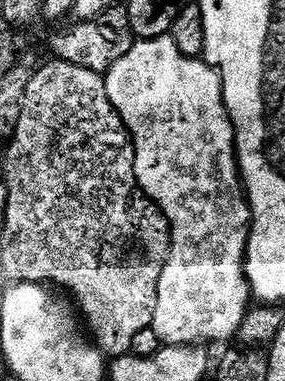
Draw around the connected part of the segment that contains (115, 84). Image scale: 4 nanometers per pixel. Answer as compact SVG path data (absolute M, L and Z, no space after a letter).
M153 35L148 39L141 39L134 44L133 49L123 57L116 61L114 65L109 66L107 70L107 84L109 86L109 97L116 104L122 119L127 123L127 128L135 142L135 152L137 154L137 162L135 163L135 175L137 176L137 181L141 185L141 189L145 192L145 196L149 198L150 201L154 202L160 207L161 212L169 218L170 222L175 226L176 232L172 234L171 237L171 252L169 254L169 260L165 263L165 273L161 276L161 282L159 283L159 299L157 300L157 316L153 318L152 328L157 332L157 338L159 338L165 345L196 345L198 343L209 343L205 341L221 341L224 337L230 337L230 339L236 338L239 327L243 322L245 322L245 317L248 315L251 302L249 302L249 277L245 274L245 257L249 253L249 243L251 240L251 226L253 224L253 210L249 203L249 198L247 196L247 190L243 184L243 178L241 175L241 166L239 164L239 152L237 153L237 145L239 149L239 133L235 128L235 122L231 116L230 106L227 104L227 97L225 101L225 93L221 90L221 77L212 69L211 66L205 62L205 59L201 57L191 57L180 45L177 44L176 40L169 35Z

